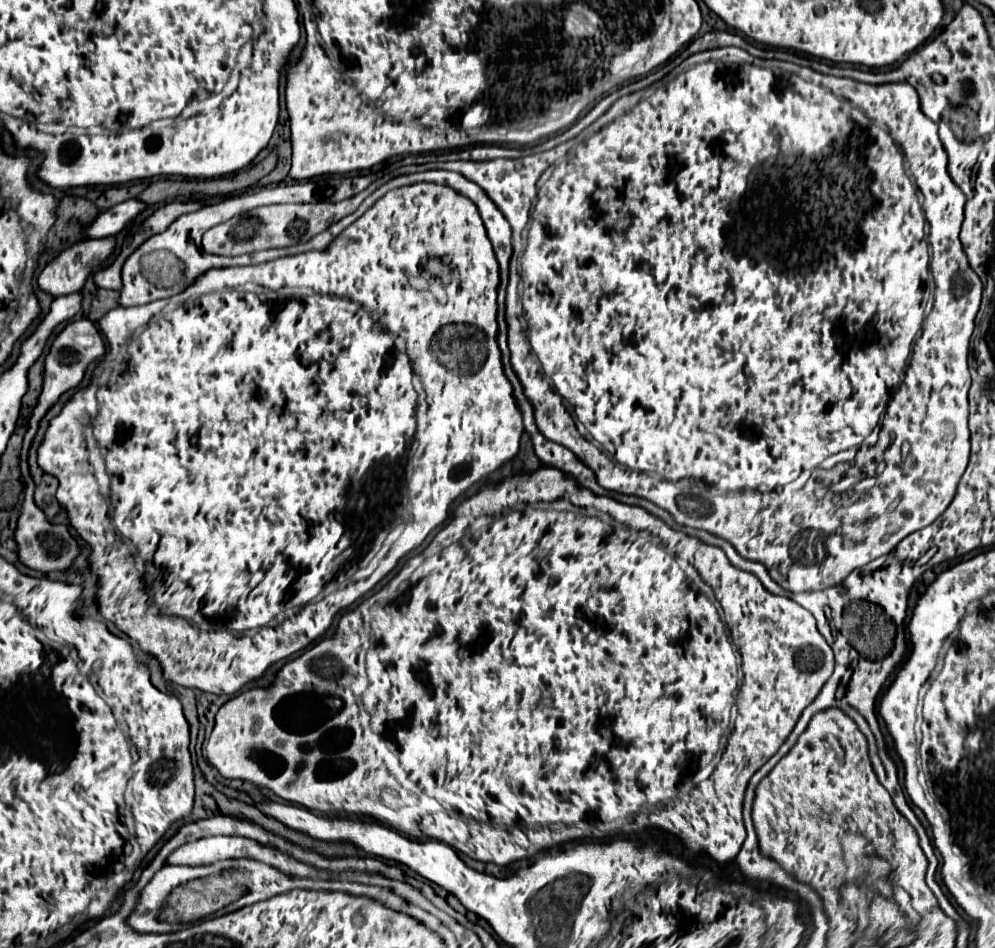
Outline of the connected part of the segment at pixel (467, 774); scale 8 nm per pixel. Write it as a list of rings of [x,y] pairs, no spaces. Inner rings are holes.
[[[545,465],[531,476],[520,474],[507,477],[498,484],[489,482],[480,489],[479,494],[465,499],[454,509],[455,515],[452,516],[451,522],[432,540],[425,552],[411,557],[389,584],[341,616],[335,636],[327,642],[319,642],[321,646],[317,644],[313,648],[321,650],[323,654],[303,654],[299,656],[299,660],[295,658],[293,662],[285,664],[277,672],[275,682],[269,688],[253,688],[247,692],[239,692],[237,696],[227,700],[215,716],[215,728],[207,742],[207,760],[219,770],[223,778],[239,778],[265,786],[283,800],[299,804],[307,810],[321,814],[367,814],[403,832],[409,838],[433,838],[449,844],[453,850],[463,852],[473,860],[495,862],[499,866],[505,866],[521,858],[531,858],[541,850],[571,840],[637,835],[649,826],[679,836],[683,846],[691,852],[707,852],[717,862],[733,860],[747,836],[743,824],[743,796],[747,782],[787,740],[801,712],[809,706],[809,702],[815,700],[823,684],[833,674],[833,650],[819,634],[811,612],[807,612],[805,608],[801,608],[785,596],[775,596],[767,592],[763,584],[759,584],[757,576],[735,568],[721,548],[705,544],[695,536],[671,530],[667,524],[663,524],[639,506],[623,506],[613,502],[611,498],[607,498],[607,504],[603,502],[605,498],[599,498],[589,490],[579,488],[570,476]],[[604,514],[609,514],[612,522],[601,520],[604,519]],[[633,532],[645,532],[645,546],[635,546]],[[651,540],[657,540],[660,546],[653,544]],[[701,579],[711,588],[701,588]],[[367,618],[375,618],[371,622],[373,642],[370,642],[369,634],[366,632]],[[725,624],[743,660],[741,696],[737,696],[737,652],[727,642]],[[736,698],[739,714],[733,732],[727,738],[721,762],[715,766],[713,774],[707,780],[693,784],[693,780],[687,778],[693,778],[705,764],[709,764],[709,760],[719,750],[721,736],[727,734],[731,708]],[[359,700],[371,712],[371,726],[382,736],[375,737],[378,740],[373,741],[372,736],[364,733]],[[331,728],[350,730],[354,732],[356,740],[351,740],[343,751],[341,740],[333,740],[327,734]]]

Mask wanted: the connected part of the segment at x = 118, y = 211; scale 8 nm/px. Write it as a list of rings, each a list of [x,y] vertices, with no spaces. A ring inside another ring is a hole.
[[[125,200],[109,210],[103,210],[97,214],[97,220],[85,228],[85,238],[105,238],[115,236],[129,220],[133,220],[141,210],[145,208],[143,202],[137,200]]]

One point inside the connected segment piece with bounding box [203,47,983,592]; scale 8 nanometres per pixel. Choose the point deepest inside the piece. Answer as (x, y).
(722, 279)

